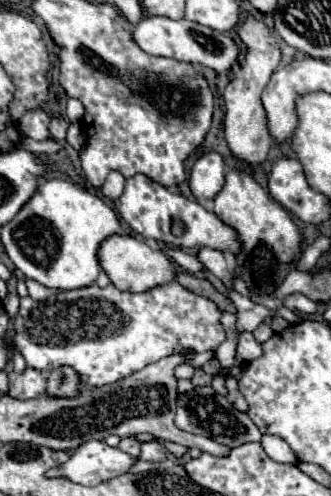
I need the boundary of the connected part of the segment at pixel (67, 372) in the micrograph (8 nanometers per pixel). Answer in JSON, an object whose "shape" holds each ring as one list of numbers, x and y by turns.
{"shape":[[60,366,54,368,48,376,48,394,50,396,76,396,80,390,78,374,70,366]]}

